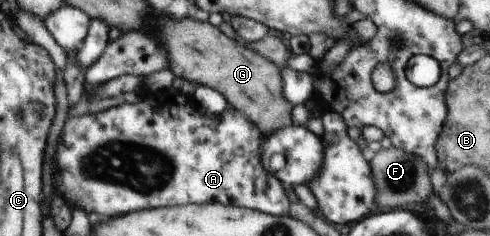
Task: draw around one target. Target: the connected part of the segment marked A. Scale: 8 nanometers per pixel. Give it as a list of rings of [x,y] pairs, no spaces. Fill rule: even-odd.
[[[163,90],[155,94],[145,94],[134,103],[124,102],[98,113],[66,117],[59,144],[51,154],[55,154],[51,162],[57,166],[55,188],[61,196],[67,192],[71,200],[85,200],[87,196],[87,202],[69,202],[69,206],[83,206],[83,212],[93,212],[101,216],[117,216],[131,210],[189,202],[221,202],[231,206],[245,206],[273,216],[287,215],[291,203],[285,195],[285,184],[276,175],[266,171],[260,162],[261,140],[262,136],[251,120],[230,106],[215,117],[205,116],[197,110],[192,99],[187,100],[185,95],[179,96],[179,92]],[[147,186],[153,186],[157,196],[135,194],[135,190],[147,190]]]

